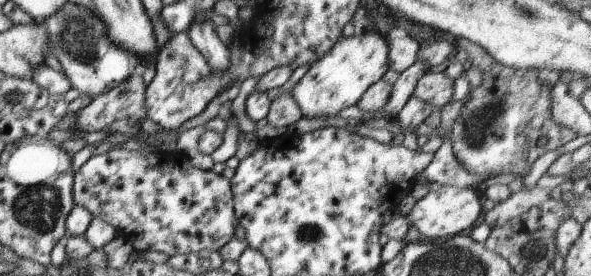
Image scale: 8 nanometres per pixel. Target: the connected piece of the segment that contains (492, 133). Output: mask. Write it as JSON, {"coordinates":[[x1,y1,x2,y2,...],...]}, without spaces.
{"coordinates":[[495,64,489,71,481,74,482,80,473,86,466,101,460,107,457,118,452,123,449,139,451,151,457,163,470,174,512,174,523,178,529,173,532,163,546,152,552,152,569,142,574,133,552,120,551,90,538,84,538,70,514,69]]}

